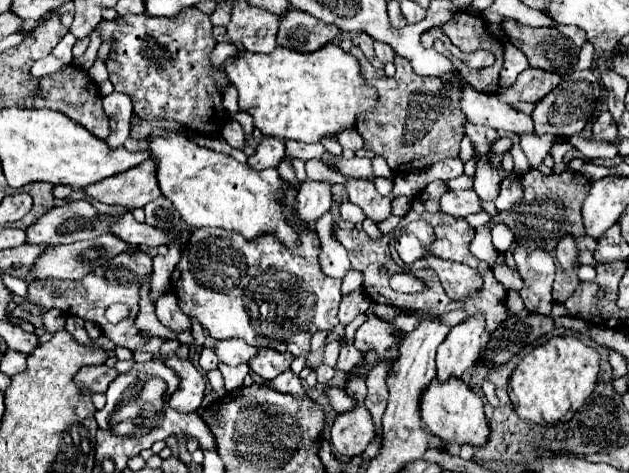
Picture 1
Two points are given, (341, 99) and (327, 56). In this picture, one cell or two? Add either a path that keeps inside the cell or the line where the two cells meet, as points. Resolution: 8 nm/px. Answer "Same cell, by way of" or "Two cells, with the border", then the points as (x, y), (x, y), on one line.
Same cell, by way of (327, 80)

